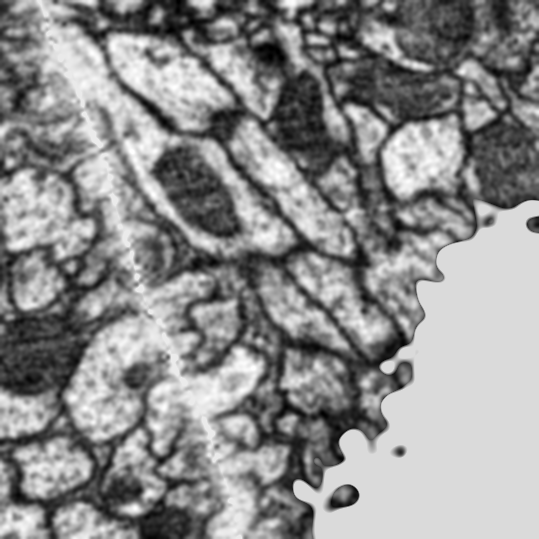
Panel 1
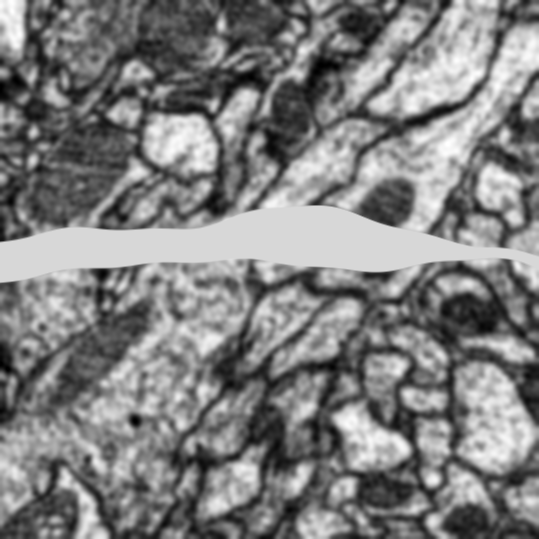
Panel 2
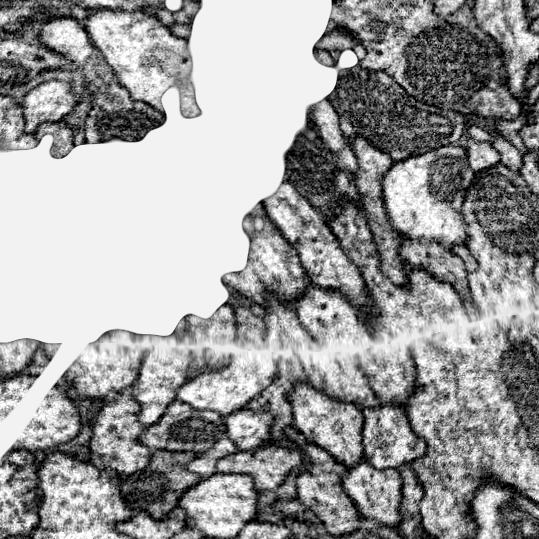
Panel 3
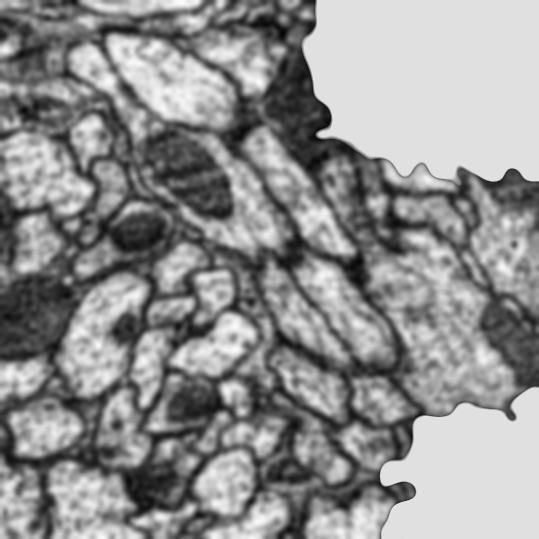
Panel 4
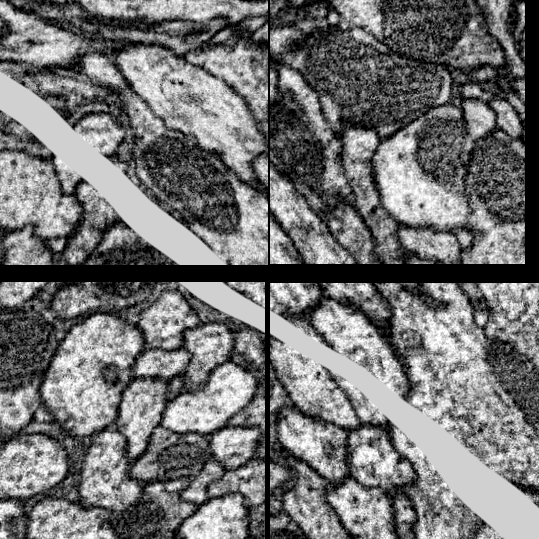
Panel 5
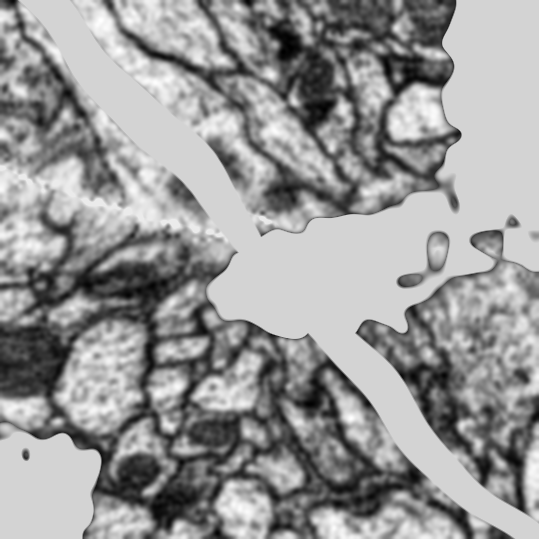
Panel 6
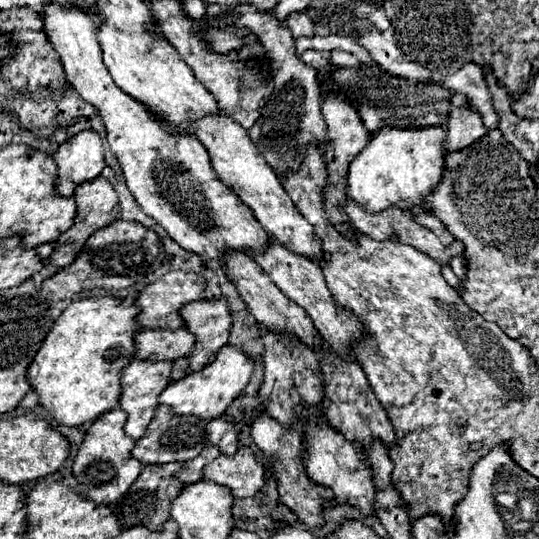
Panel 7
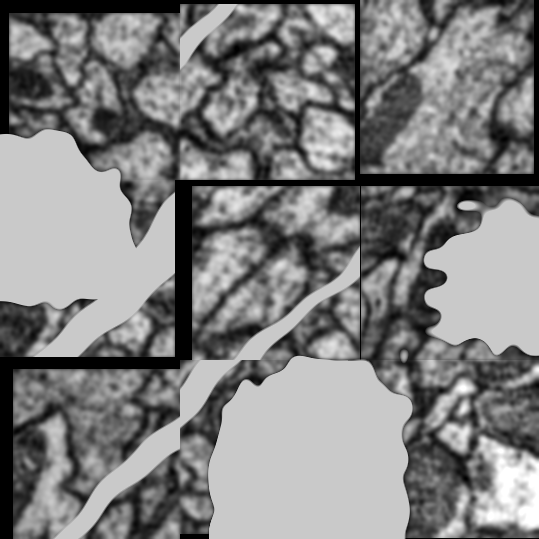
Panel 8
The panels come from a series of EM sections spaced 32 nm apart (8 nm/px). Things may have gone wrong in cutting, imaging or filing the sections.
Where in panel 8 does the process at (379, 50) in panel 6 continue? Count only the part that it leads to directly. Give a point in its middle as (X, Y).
(403, 194)

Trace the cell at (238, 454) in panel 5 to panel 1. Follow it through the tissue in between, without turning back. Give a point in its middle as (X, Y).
(242, 426)

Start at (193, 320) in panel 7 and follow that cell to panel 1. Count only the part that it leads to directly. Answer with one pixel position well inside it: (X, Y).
(219, 318)

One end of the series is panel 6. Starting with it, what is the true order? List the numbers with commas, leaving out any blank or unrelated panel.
6, 2, 7, 1, 8, 4, 3, 5

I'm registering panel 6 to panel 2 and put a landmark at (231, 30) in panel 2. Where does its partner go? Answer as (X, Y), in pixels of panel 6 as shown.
(383, 7)

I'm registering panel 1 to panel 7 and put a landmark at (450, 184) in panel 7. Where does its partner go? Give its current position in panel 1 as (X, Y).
(470, 161)

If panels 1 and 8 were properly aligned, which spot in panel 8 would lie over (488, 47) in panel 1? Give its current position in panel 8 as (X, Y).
(447, 362)

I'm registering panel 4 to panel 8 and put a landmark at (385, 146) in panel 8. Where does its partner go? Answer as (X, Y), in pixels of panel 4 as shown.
(511, 363)

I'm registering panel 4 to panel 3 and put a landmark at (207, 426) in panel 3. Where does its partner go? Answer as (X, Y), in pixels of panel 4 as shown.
(205, 394)

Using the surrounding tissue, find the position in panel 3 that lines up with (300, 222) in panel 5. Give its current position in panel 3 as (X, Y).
(309, 234)

